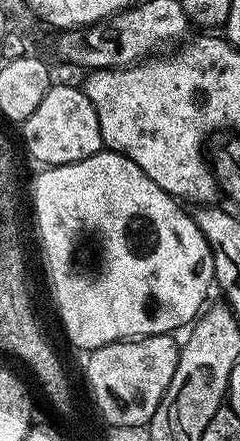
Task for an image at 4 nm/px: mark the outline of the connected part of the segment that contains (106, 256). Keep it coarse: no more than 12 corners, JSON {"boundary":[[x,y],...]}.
{"boundary":[[102,149],[33,182],[71,345],[173,334],[215,282],[196,217]]}

